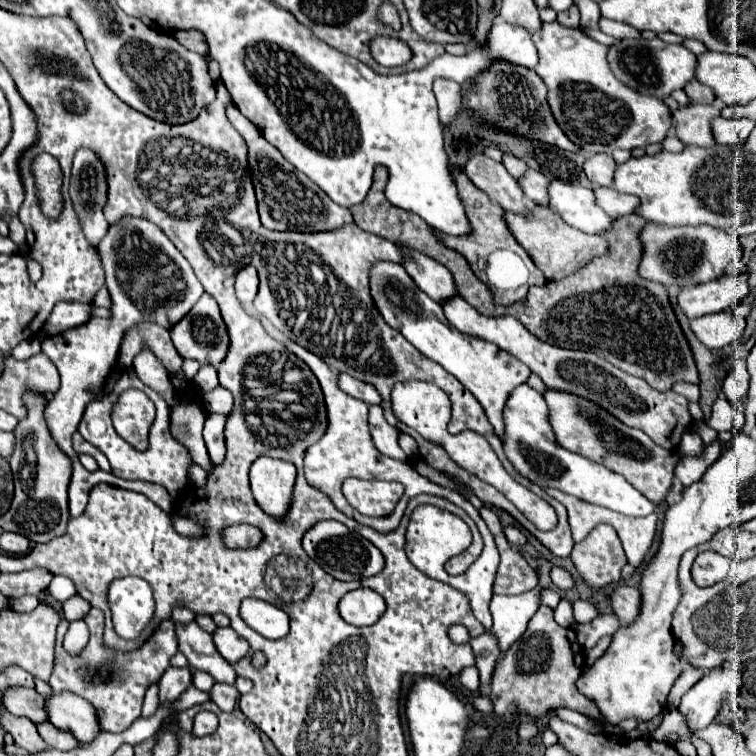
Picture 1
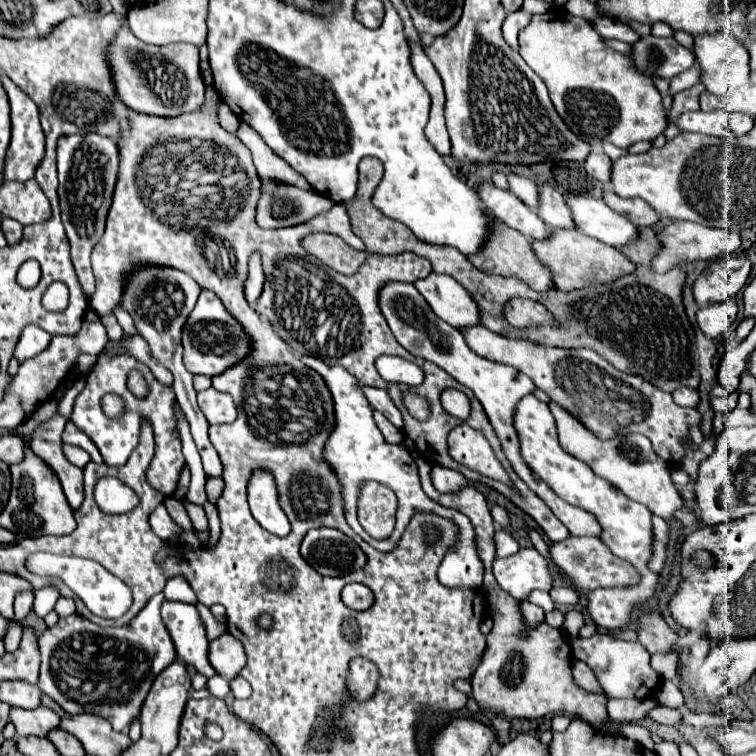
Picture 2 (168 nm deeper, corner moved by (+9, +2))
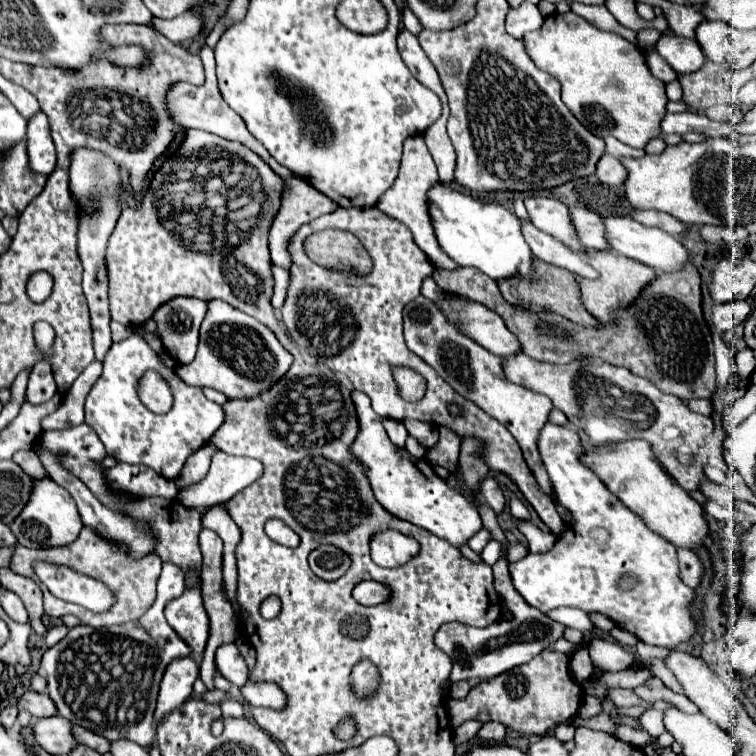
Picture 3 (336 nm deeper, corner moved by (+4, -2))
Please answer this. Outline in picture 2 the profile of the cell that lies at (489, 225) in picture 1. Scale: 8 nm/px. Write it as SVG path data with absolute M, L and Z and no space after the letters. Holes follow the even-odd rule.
M499 220L495 224L495 230L493 230L493 236L489 238L489 242L483 246L483 250L479 254L469 256L469 260L481 272L499 274L499 276L515 276L515 278L523 280L525 284L529 284L529 288L533 288L537 292L549 292L551 288L555 288L549 268L537 260L537 256L535 256L535 252L531 248L531 242L523 234L519 234L517 230L505 226Z

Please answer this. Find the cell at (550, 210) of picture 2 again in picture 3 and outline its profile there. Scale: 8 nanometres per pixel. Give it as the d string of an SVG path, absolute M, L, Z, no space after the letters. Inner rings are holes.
M570 206L568 210L570 210L570 218L572 218L572 224L576 228L576 234L578 234L580 242L586 248L592 248L592 250L606 250L608 244L606 244L604 232L602 232L600 216L590 212L588 208Z

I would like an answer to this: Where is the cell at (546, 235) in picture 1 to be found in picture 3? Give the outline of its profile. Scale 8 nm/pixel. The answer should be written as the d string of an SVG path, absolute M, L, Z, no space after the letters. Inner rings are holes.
M586 250L582 256L600 274L600 278L596 278L596 280L588 280L588 278L582 278L582 276L576 276L576 282L580 286L582 302L584 302L586 310L594 318L598 318L600 322L610 322L612 320L610 312L614 308L624 308L630 300L634 300L634 296L638 296L640 288L646 286L656 276L650 266L646 266L642 262L636 262L632 258L626 258L626 256L614 254L610 250Z

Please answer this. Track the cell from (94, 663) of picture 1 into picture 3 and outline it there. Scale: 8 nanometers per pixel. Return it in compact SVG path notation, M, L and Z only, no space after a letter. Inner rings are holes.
M164 562L158 578L158 598L138 622L108 628L78 624L70 628L64 640L48 648L40 668L46 672L48 694L58 714L108 740L126 736L148 748L156 732L152 716L164 670L172 660L190 656L188 644L168 626L164 608L160 608L158 600L170 600L182 592L184 572L176 564ZM102 726L104 730L100 730Z

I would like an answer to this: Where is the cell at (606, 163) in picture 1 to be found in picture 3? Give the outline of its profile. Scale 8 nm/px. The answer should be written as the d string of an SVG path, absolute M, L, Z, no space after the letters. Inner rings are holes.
M604 154L598 164L596 164L596 176L598 180L602 180L604 184L610 184L610 186L618 186L624 182L626 178L626 168L622 168L620 160L616 160L614 156L610 154Z

